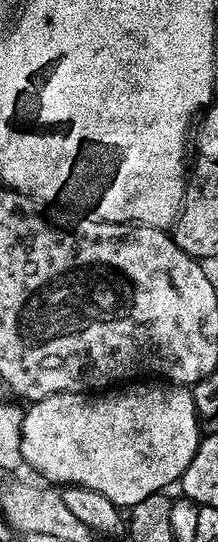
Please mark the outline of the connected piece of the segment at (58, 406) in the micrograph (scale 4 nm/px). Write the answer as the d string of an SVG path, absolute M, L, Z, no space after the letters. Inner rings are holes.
M131 382L98 394L62 392L34 401L23 414L21 454L22 463L40 472L48 485L97 490L120 509L130 510L141 498L167 490L174 480L182 481L200 439L199 415L186 387L170 382Z

